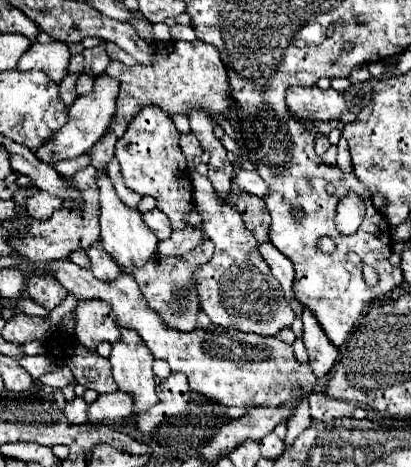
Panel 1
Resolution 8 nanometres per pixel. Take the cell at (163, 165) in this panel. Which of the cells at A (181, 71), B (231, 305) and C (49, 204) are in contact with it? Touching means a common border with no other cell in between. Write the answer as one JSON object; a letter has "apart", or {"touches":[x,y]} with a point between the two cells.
{"A":{"touches":[150,104]},"B":{"touches":[191,185]},"C":"apart"}

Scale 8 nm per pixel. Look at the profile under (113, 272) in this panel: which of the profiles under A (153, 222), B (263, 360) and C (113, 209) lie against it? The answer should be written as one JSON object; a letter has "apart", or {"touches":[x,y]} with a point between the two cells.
{"A":"apart","B":{"touches":[103,280]},"C":{"touches":[111,257]}}

